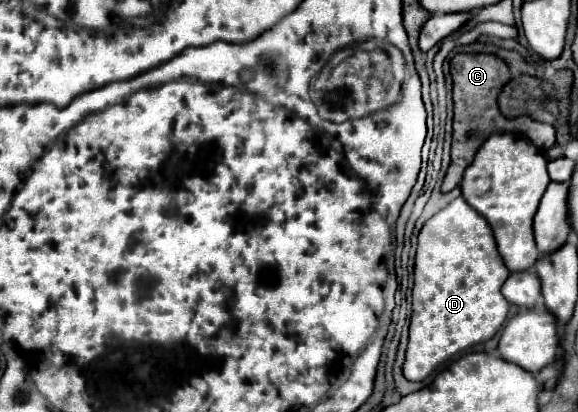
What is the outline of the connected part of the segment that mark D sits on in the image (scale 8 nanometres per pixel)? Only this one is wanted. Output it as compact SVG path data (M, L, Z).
M457 197L437 215L433 215L419 233L419 247L415 257L415 281L413 281L413 315L411 315L411 331L407 357L403 365L403 375L409 381L427 379L437 367L459 355L461 351L489 341L509 313L509 303L501 295L501 285L509 277L509 269L505 267L493 231L485 217L481 217L475 209L471 209L463 197Z

